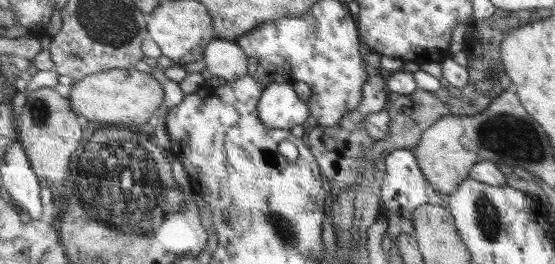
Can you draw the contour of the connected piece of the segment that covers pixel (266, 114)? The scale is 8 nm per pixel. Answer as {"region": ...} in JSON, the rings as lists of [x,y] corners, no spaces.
{"region":[[[283,82],[266,87],[259,99],[261,122],[265,126],[291,130],[309,117],[309,103],[299,96],[292,84]]]}

